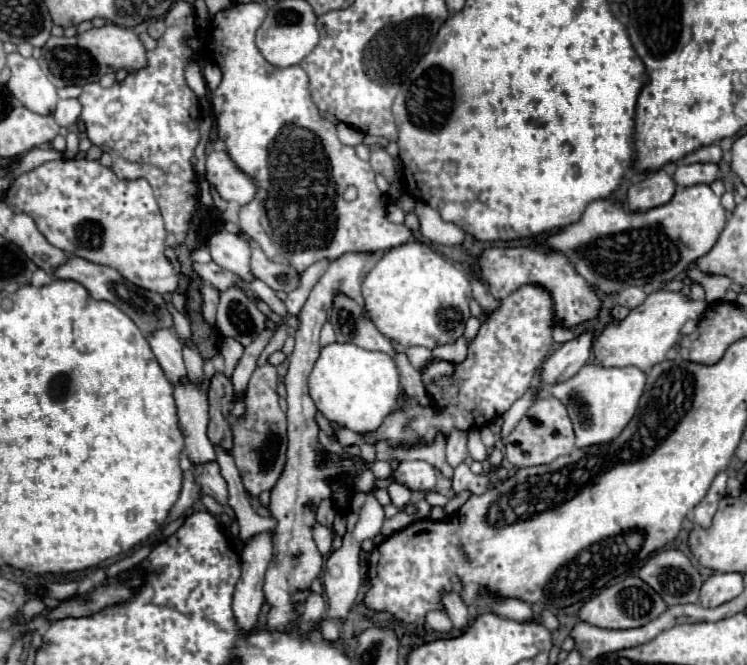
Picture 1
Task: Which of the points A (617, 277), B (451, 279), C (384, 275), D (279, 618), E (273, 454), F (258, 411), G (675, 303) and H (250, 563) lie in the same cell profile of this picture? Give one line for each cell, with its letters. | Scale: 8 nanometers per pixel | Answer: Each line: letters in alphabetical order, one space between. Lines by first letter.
A
B C
D
E F
G
H

